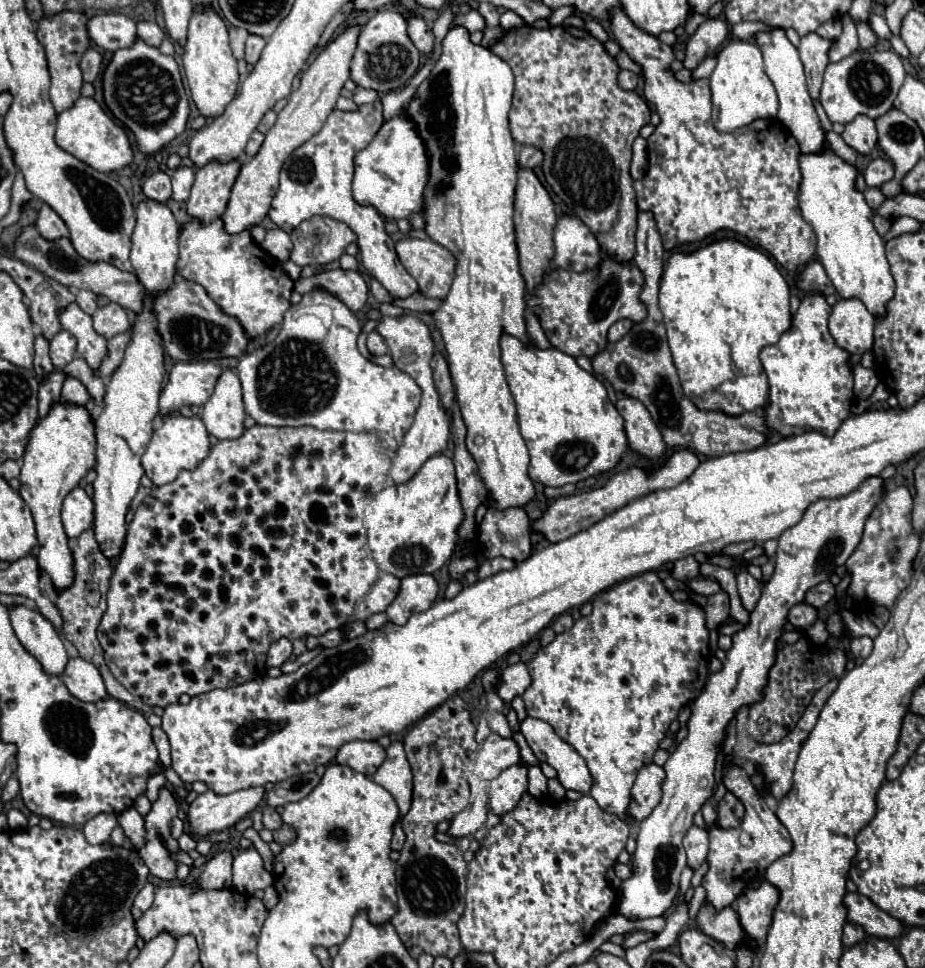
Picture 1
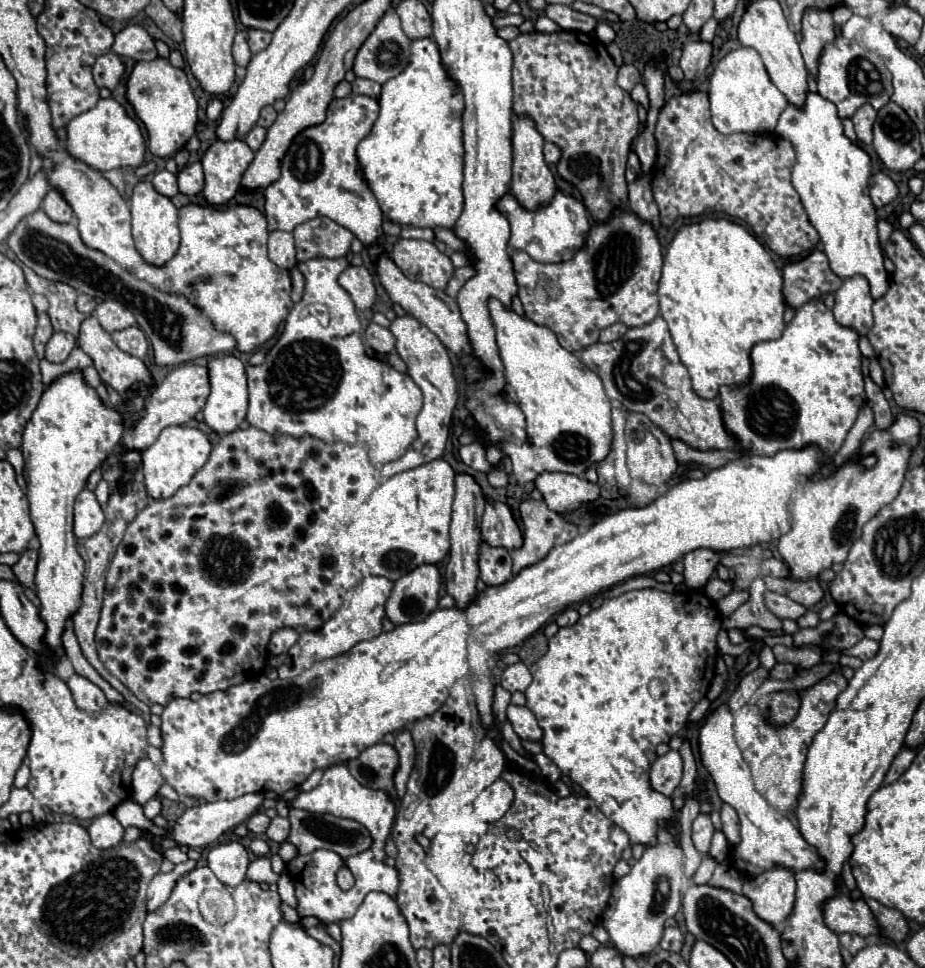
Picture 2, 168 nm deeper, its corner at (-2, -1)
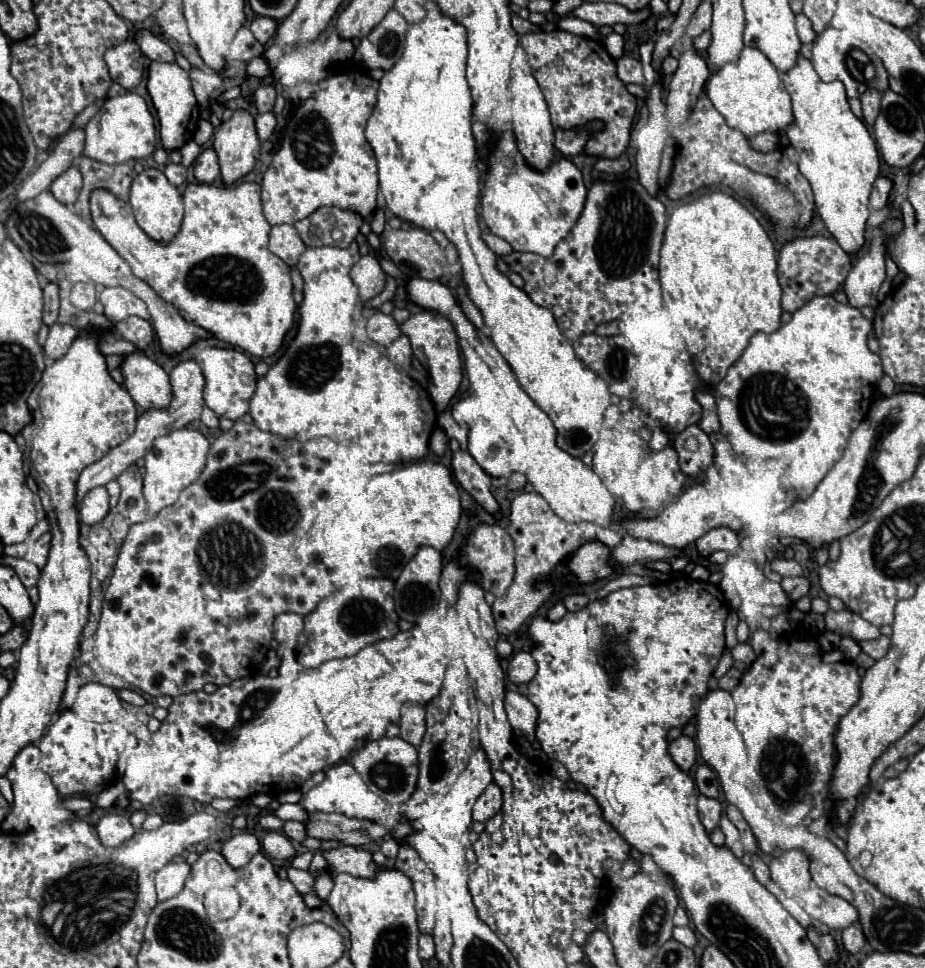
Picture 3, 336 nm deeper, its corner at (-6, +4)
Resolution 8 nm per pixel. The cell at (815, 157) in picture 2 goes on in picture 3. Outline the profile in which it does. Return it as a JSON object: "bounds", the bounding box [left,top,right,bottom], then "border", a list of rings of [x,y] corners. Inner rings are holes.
{"bounds":[780,57,880,255],"border":[[[800,57],[798,63],[790,71],[780,73],[780,79],[782,79],[786,91],[792,97],[794,121],[784,129],[784,135],[788,137],[790,145],[796,151],[800,151],[798,169],[812,185],[812,193],[814,193],[814,199],[816,199],[816,211],[822,217],[826,229],[830,231],[830,235],[836,239],[836,243],[848,255],[854,255],[866,243],[864,235],[866,235],[866,221],[868,221],[868,215],[870,215],[868,199],[870,199],[872,185],[874,185],[874,181],[880,173],[878,147],[876,147],[874,139],[870,137],[866,125],[850,111],[846,91],[844,91],[844,85],[840,81],[832,81],[832,83],[820,81],[812,63],[804,57]]]}

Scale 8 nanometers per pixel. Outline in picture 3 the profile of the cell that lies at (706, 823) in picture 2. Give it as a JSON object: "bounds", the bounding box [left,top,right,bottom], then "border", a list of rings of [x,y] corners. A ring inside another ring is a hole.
{"bounds":[698,795,722,835],"border":[[[698,795],[698,815],[700,815],[700,821],[702,821],[706,833],[710,835],[718,827],[718,821],[722,815],[722,805],[716,799]]]}

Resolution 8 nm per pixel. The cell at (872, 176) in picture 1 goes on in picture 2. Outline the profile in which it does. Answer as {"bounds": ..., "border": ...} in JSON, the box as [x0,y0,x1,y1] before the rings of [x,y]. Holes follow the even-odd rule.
{"bounds":[870,172,898,208],"border":[[[878,172],[870,178],[870,198],[872,198],[872,204],[876,208],[890,204],[896,196],[898,196],[898,188],[896,188],[892,178],[888,178],[882,172]]]}

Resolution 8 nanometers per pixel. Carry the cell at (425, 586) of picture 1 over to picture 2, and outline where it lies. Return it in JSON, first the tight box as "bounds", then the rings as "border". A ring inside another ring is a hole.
{"bounds":[386,564,440,624],"border":[[[422,564],[394,582],[386,602],[386,616],[392,624],[420,622],[438,608],[440,572],[434,564]]]}

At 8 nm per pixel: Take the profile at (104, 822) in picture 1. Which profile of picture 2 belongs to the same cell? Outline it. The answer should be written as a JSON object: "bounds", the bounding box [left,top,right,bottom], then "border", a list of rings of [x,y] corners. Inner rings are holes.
{"bounds":[88,814,124,848],"border":[[[104,814],[90,824],[88,834],[90,834],[90,840],[96,848],[112,848],[122,842],[124,828],[116,820],[114,814]]]}

